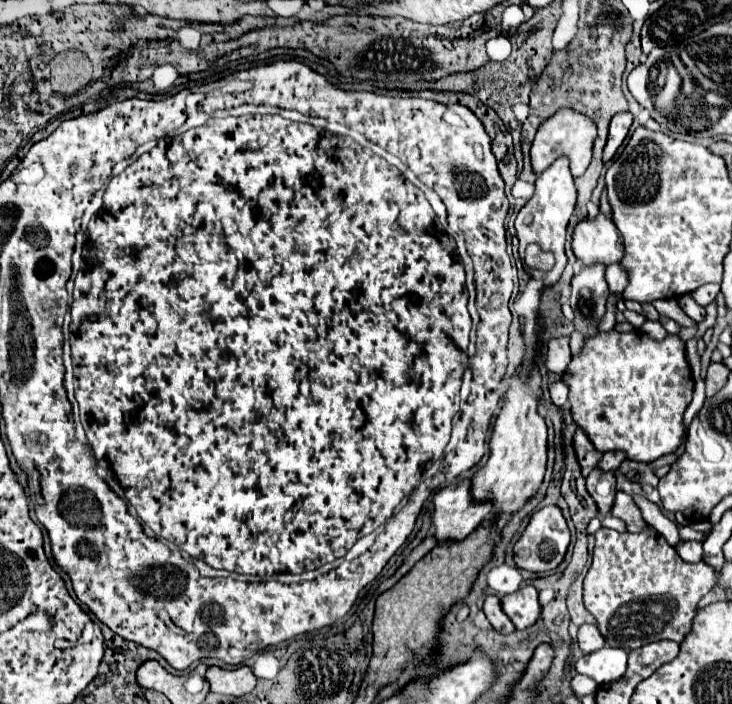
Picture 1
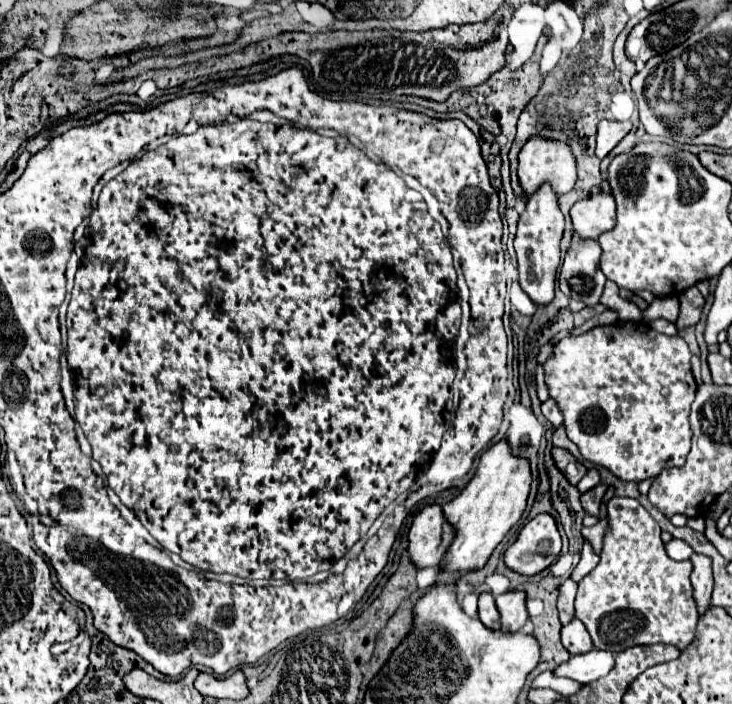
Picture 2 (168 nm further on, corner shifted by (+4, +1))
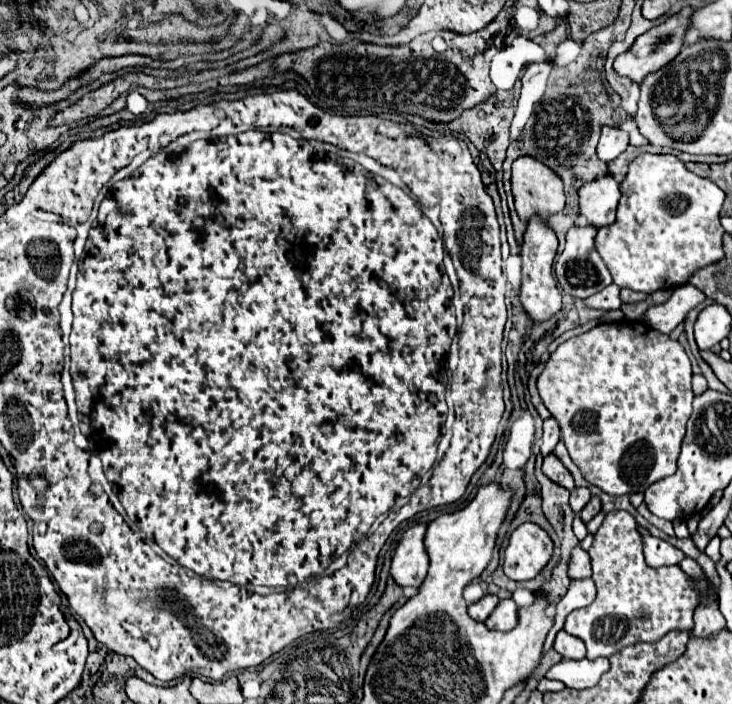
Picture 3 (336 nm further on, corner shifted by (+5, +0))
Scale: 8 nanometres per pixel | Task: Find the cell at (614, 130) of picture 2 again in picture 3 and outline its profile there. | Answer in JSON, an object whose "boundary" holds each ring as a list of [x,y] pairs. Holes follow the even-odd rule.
{"boundary":[[[603,127],[601,139],[597,145],[599,159],[609,163],[615,157],[619,157],[627,149],[627,145],[629,145],[629,133],[627,131],[623,131],[619,127]]]}

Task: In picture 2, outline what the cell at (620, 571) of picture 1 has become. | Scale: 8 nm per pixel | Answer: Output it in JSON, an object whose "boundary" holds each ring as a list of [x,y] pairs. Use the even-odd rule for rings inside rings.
{"boundary":[[[614,496],[608,502],[608,518],[610,530],[604,536],[600,562],[598,566],[586,574],[578,582],[576,594],[576,618],[582,620],[592,636],[594,648],[598,650],[612,650],[622,652],[624,648],[638,646],[638,644],[672,644],[684,650],[696,634],[698,622],[698,608],[694,600],[694,588],[690,582],[692,562],[676,562],[668,558],[664,542],[660,538],[662,530],[654,522],[654,518],[638,504],[634,498],[618,498]]]}

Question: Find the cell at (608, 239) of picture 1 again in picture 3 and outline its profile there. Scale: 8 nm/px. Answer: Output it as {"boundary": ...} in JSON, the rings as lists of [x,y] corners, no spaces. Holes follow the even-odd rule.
{"boundary":[[[599,177],[597,181],[589,181],[579,189],[579,207],[581,215],[587,217],[589,225],[605,227],[615,221],[615,209],[621,197],[619,183],[611,177]]]}

